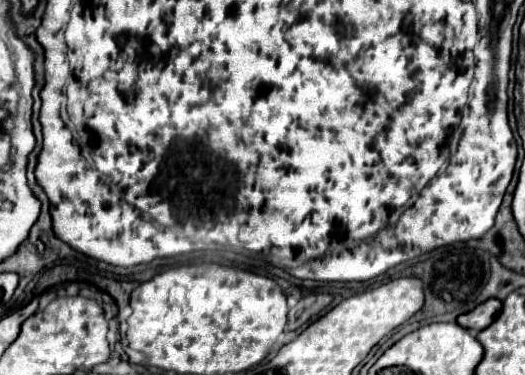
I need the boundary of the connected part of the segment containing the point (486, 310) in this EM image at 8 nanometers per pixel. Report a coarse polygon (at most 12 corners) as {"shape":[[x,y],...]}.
{"shape":[[487,299],[457,317],[465,329],[481,331],[495,321],[499,299]]}

